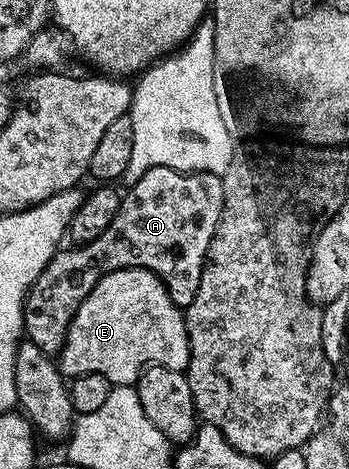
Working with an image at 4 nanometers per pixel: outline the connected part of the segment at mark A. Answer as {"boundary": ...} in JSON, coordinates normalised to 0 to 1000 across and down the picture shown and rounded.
{"boundary":[[[444,356],[418,369],[393,390],[375,392],[352,409],[344,443],[315,471],[304,497],[281,505],[266,518],[221,525],[218,535],[175,531],[160,546],[138,559],[132,574],[97,599],[69,633],[69,714],[77,729],[109,736],[120,753],[160,761],[169,759],[178,725],[218,661],[235,642],[275,612],[292,588],[315,580],[347,578],[355,569],[404,569],[479,601],[481,623],[507,655],[536,659],[544,642],[556,642],[556,625],[567,625],[567,599],[579,591],[585,554],[596,548],[602,514],[619,495],[619,482],[636,454],[642,426],[642,386],[633,375],[607,373],[596,365],[501,365],[484,356]]]}

